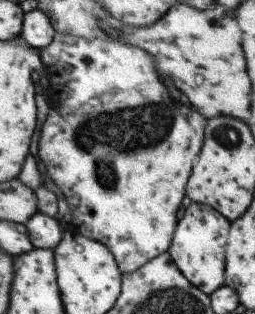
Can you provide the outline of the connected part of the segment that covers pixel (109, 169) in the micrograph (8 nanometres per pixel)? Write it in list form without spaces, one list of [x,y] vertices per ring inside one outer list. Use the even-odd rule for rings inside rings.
[[[55,33],[53,40],[38,52],[42,69],[50,75],[50,99],[48,99],[48,115],[42,123],[37,142],[37,155],[40,163],[46,169],[46,175],[52,183],[63,193],[68,207],[70,207],[71,220],[68,229],[82,234],[86,238],[92,238],[106,246],[113,255],[114,261],[121,274],[127,274],[143,266],[153,257],[164,253],[169,248],[173,231],[177,222],[176,211],[180,207],[180,201],[185,195],[185,185],[191,172],[195,157],[203,144],[205,117],[194,108],[180,105],[172,101],[166,95],[166,87],[162,85],[162,79],[155,68],[153,57],[139,47],[127,44],[122,40],[108,40],[106,38],[83,38],[65,33]]]

